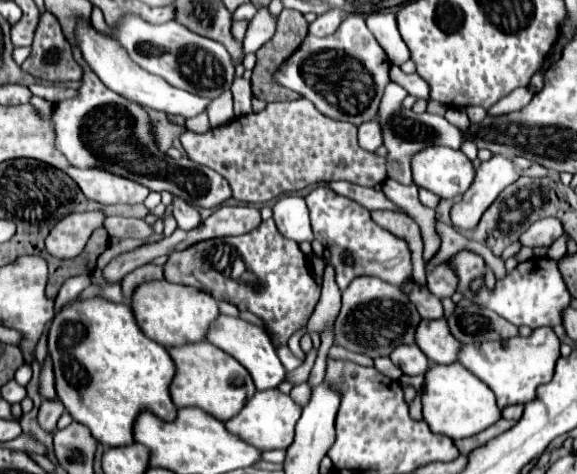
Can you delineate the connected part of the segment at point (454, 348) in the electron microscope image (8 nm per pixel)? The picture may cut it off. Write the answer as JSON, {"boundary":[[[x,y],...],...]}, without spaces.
{"boundary":[[[422,319],[420,327],[416,329],[416,345],[436,365],[456,363],[458,353],[462,349],[458,339],[450,333],[446,319],[436,319],[436,321]]]}

